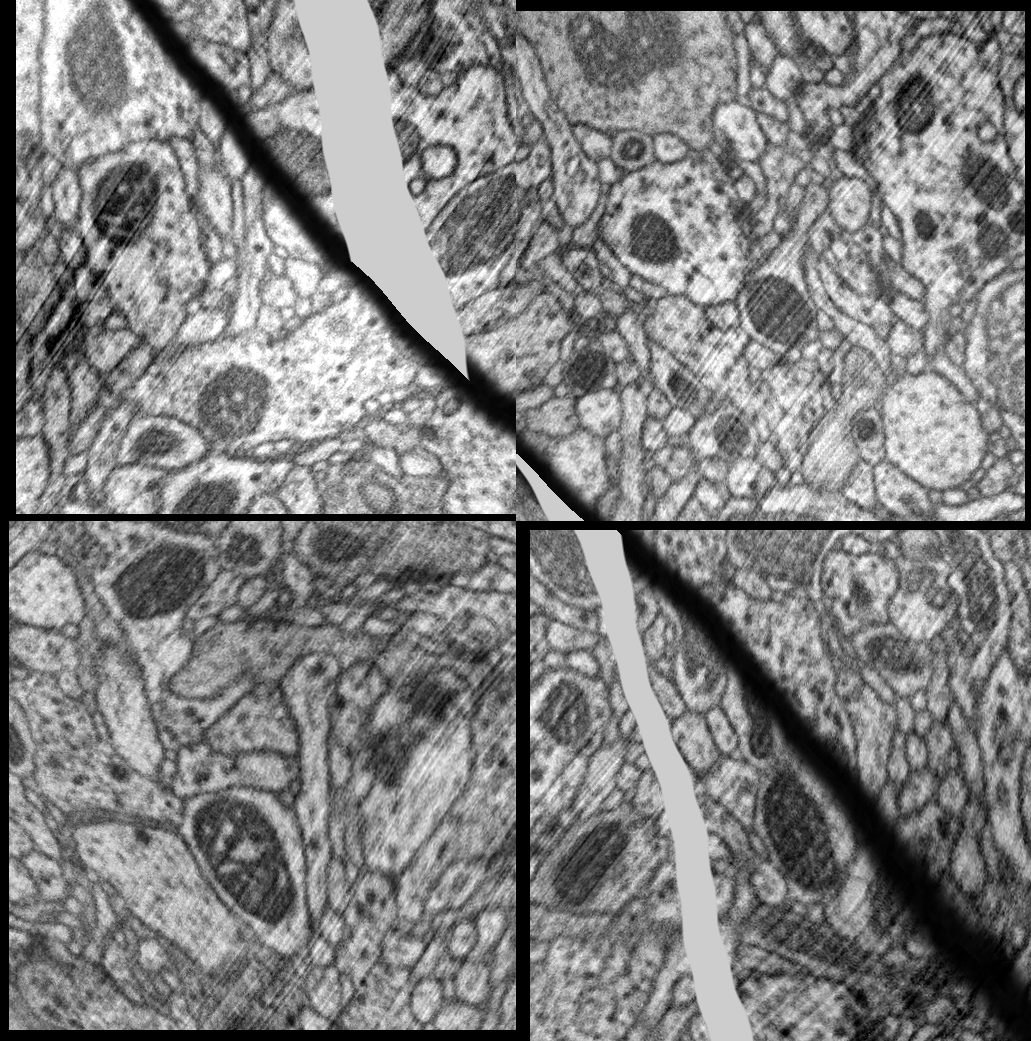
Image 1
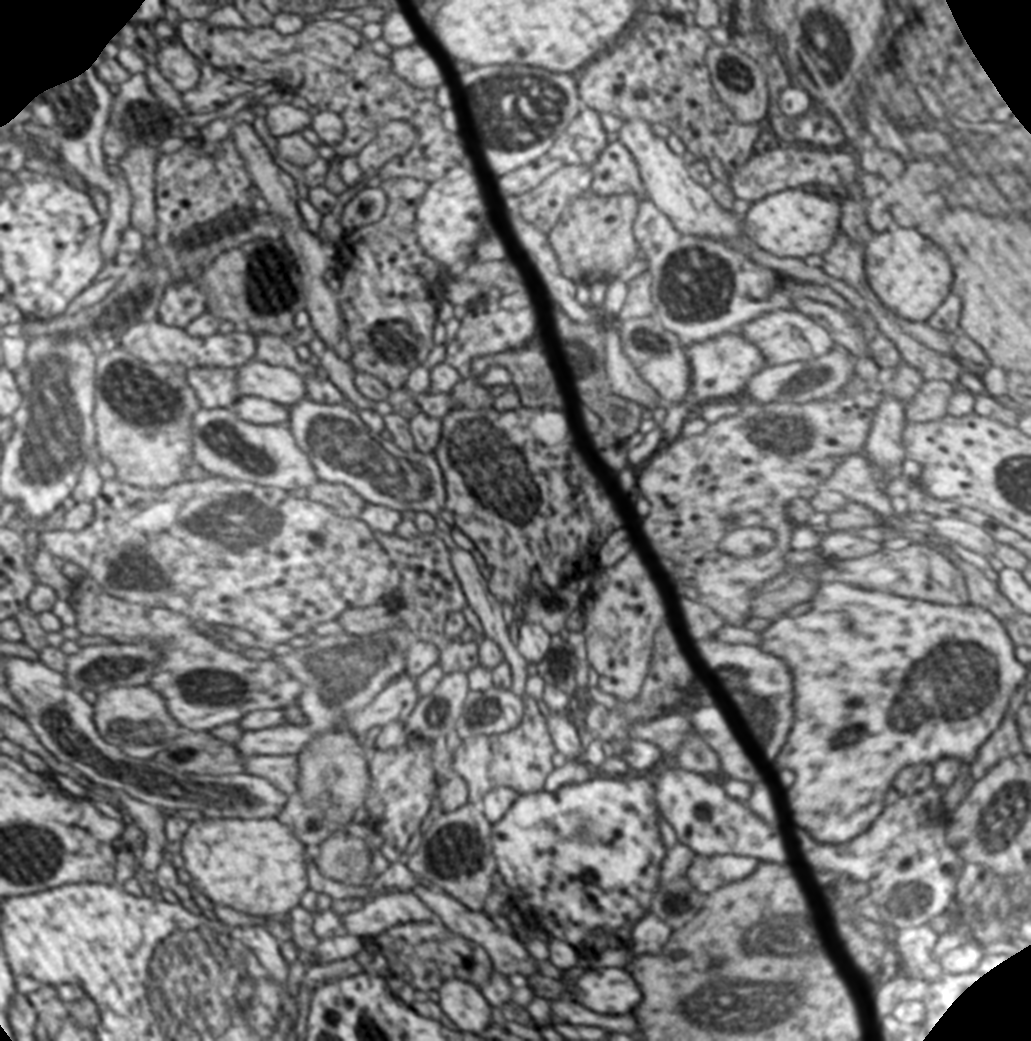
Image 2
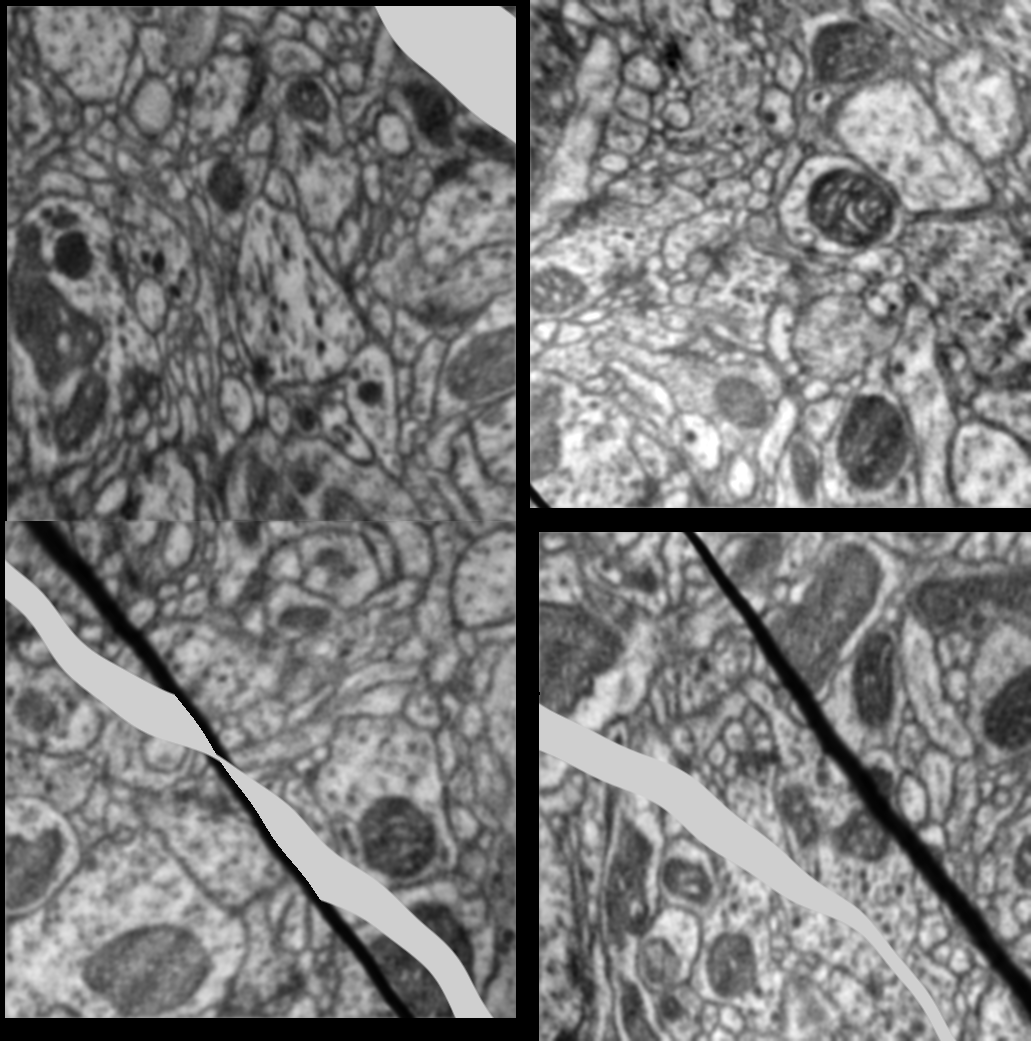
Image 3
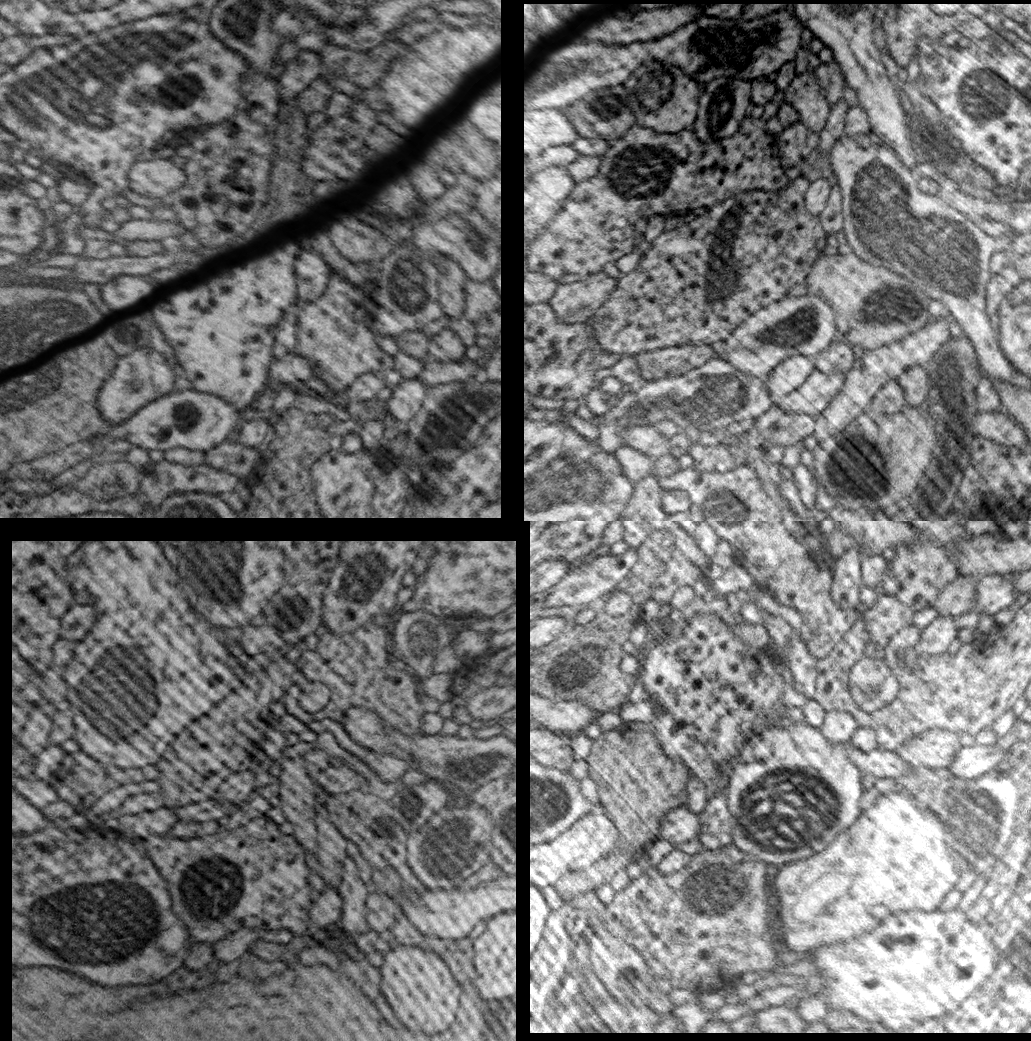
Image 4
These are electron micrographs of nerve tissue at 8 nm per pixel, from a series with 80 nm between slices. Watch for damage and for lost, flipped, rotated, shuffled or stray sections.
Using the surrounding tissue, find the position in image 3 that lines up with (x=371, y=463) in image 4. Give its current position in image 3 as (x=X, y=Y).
(x=443, y=188)

